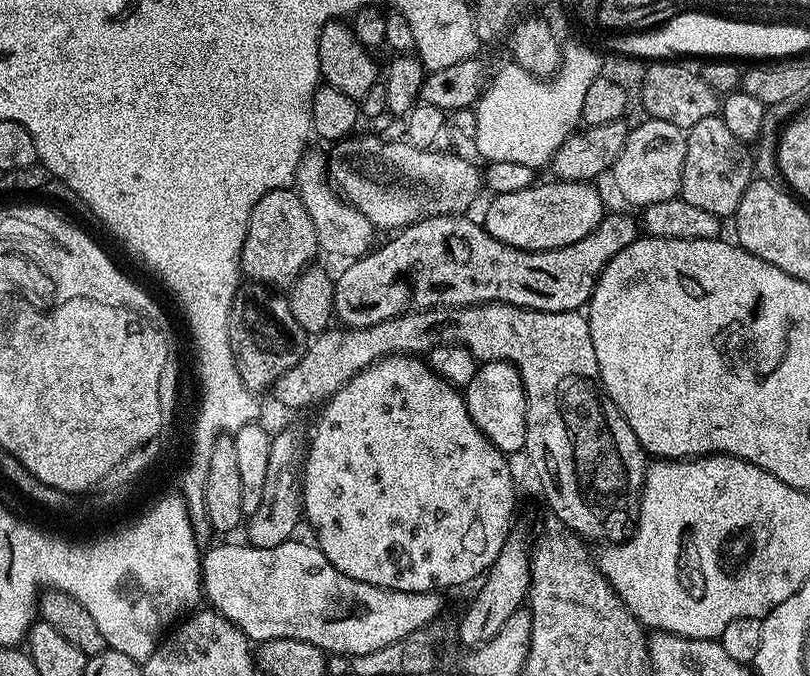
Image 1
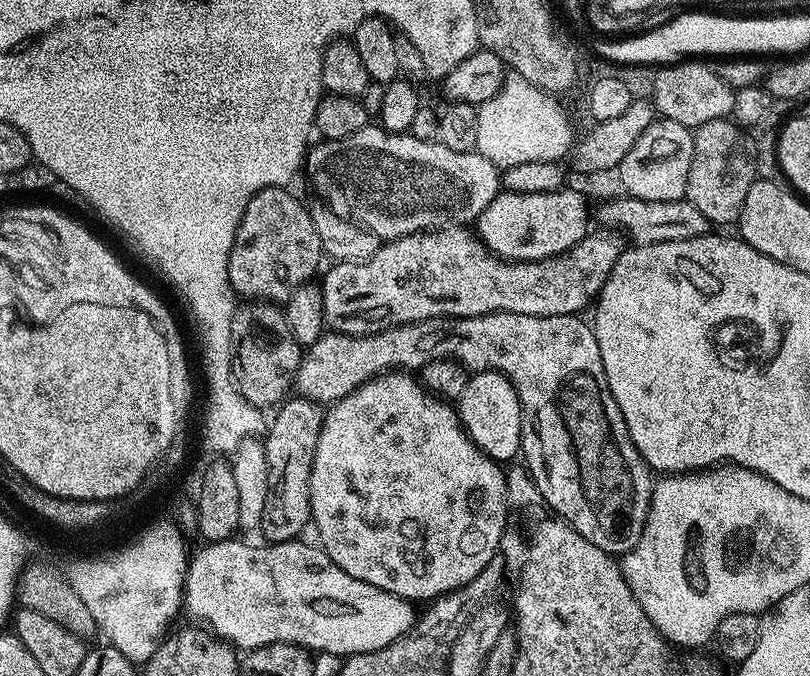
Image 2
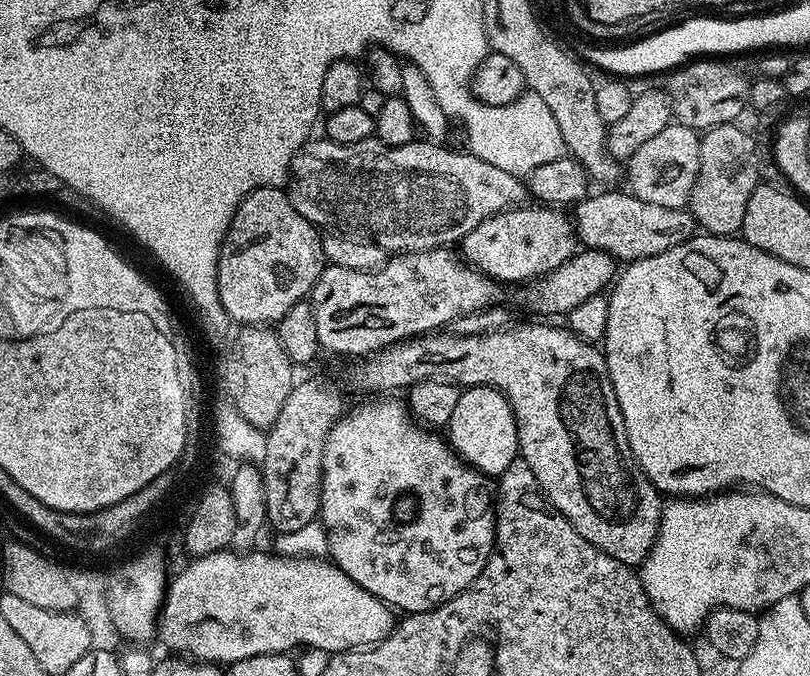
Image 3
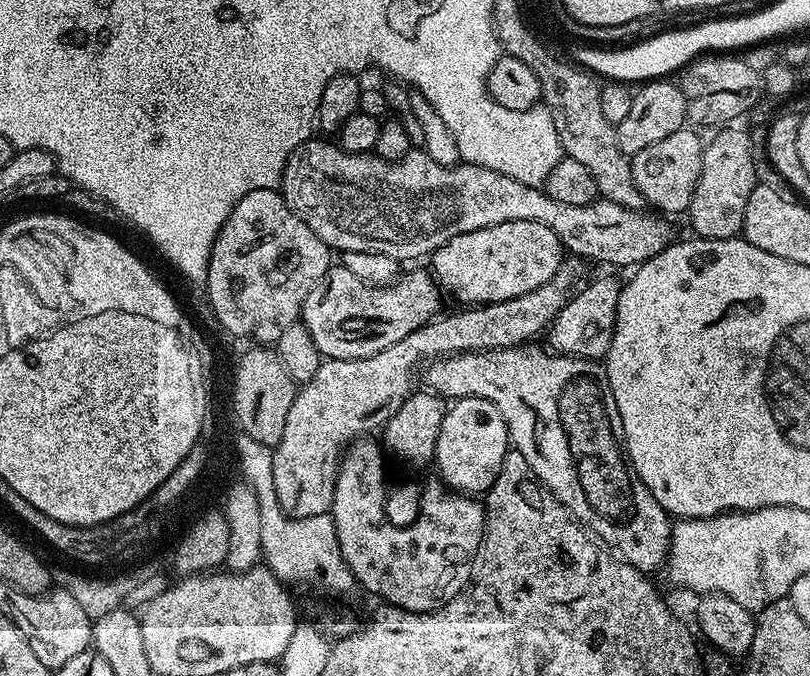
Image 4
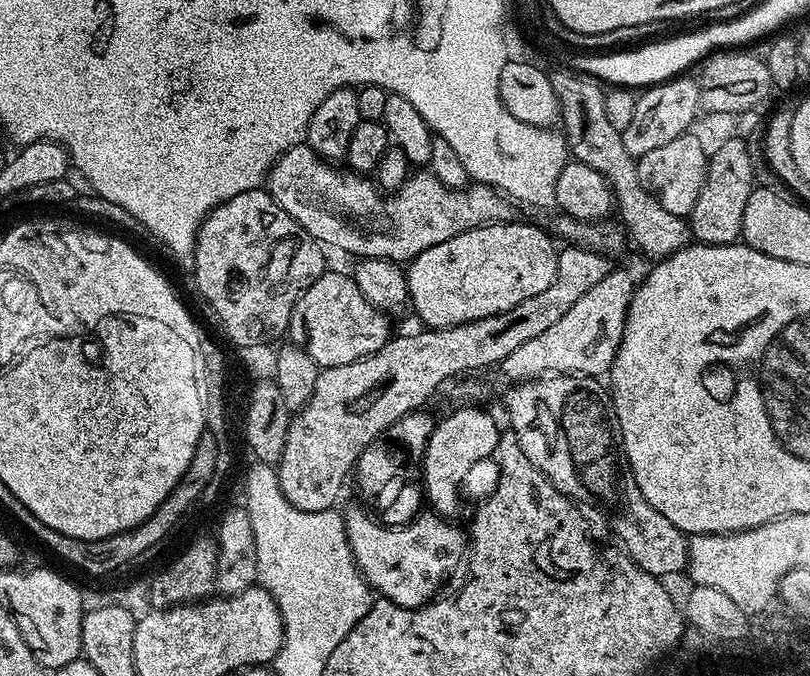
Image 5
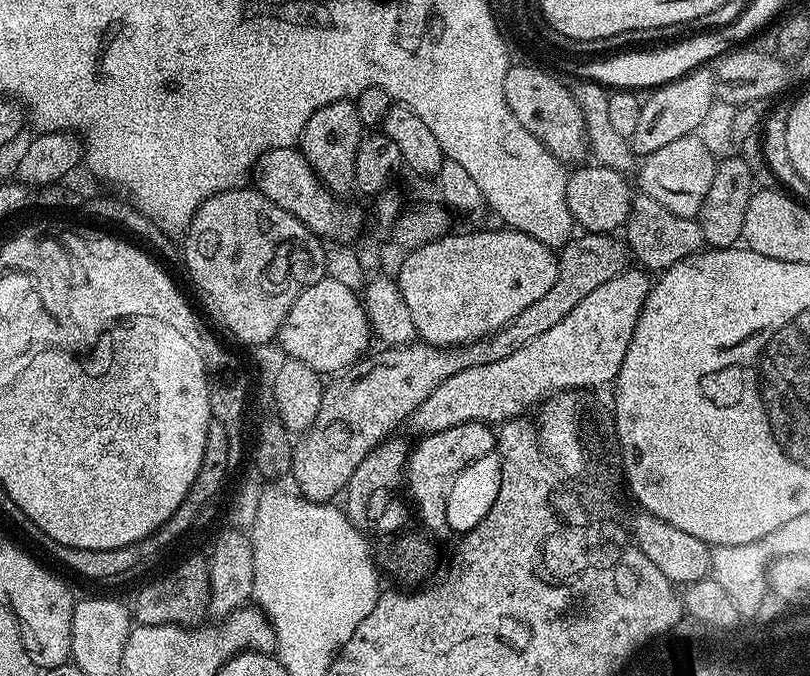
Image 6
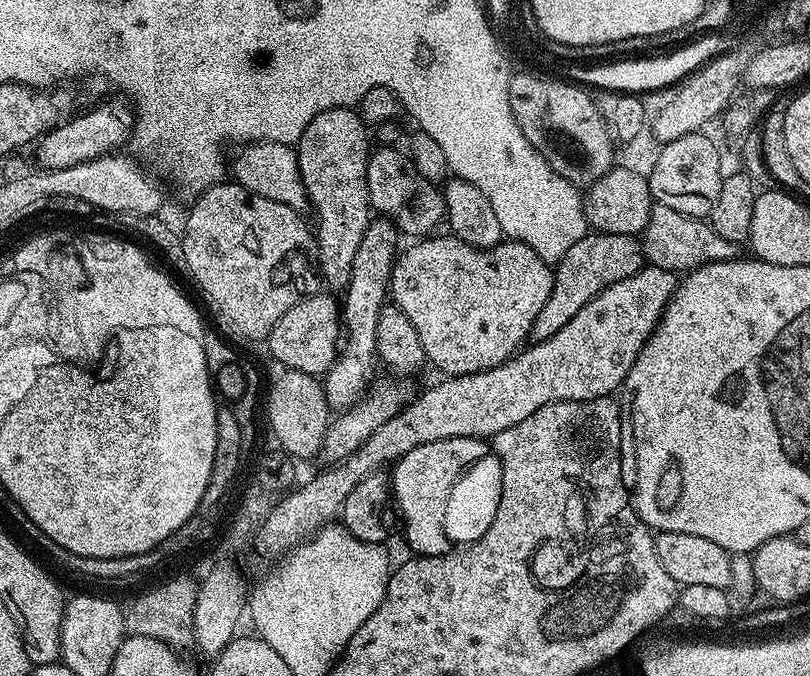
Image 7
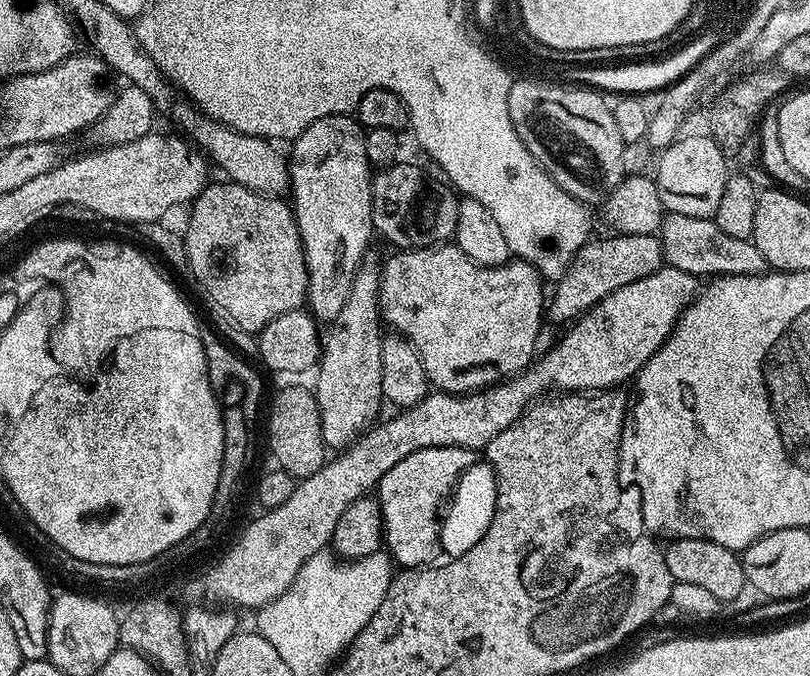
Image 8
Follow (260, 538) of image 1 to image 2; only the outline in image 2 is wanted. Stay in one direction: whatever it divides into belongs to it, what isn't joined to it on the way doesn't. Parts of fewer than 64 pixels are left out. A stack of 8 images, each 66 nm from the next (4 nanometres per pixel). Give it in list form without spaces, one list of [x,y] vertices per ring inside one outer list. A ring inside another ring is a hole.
[[[288,398],[279,405],[276,421],[271,421],[262,443],[266,450],[266,462],[270,466],[270,490],[262,525],[263,539],[273,544],[295,540],[312,518],[310,504],[310,476],[314,466],[314,454],[325,409],[312,400]]]

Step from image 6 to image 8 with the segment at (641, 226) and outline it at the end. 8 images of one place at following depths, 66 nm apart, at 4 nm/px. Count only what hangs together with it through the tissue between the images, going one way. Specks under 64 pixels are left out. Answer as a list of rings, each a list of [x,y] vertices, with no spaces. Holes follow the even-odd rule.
[[[668,212],[660,224],[658,235],[664,247],[664,264],[669,268],[686,270],[686,274],[697,278],[759,276],[769,267],[766,258],[762,258],[762,250],[758,250],[756,244],[726,234],[712,218],[703,220]]]

